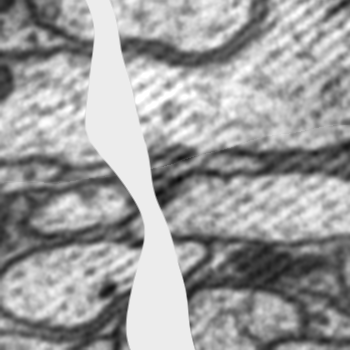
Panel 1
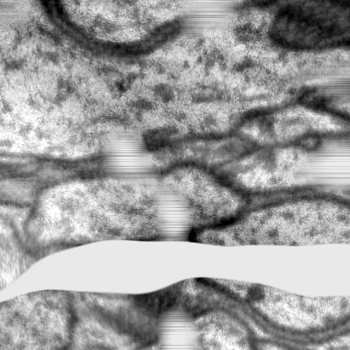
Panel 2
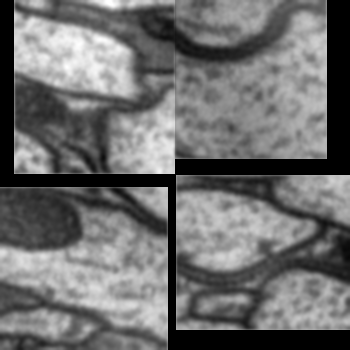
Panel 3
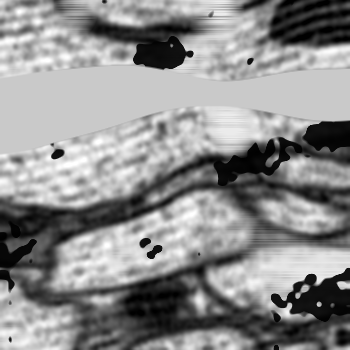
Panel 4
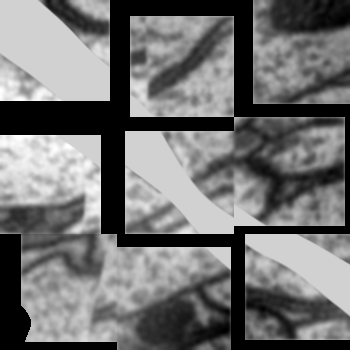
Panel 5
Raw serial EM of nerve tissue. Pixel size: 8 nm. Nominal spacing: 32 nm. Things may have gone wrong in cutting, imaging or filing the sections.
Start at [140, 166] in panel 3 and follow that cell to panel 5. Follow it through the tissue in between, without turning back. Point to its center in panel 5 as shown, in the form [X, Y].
[48, 315]

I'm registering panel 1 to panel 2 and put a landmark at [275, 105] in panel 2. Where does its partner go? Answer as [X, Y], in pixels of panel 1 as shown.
[13, 160]

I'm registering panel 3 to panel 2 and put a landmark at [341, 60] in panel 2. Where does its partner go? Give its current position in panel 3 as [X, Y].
[5, 258]

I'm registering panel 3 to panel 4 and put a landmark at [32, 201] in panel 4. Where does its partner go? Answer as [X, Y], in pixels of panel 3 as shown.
[157, 0]

